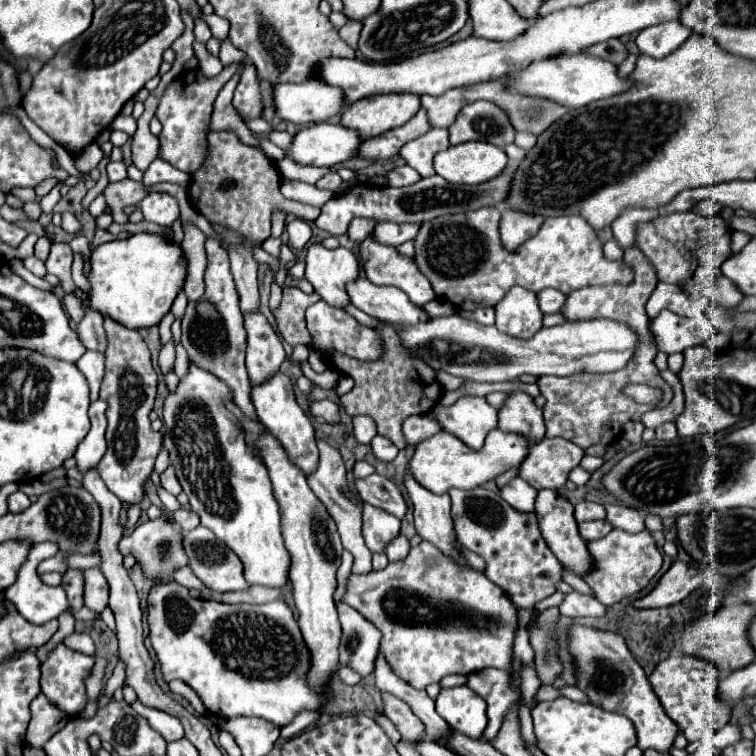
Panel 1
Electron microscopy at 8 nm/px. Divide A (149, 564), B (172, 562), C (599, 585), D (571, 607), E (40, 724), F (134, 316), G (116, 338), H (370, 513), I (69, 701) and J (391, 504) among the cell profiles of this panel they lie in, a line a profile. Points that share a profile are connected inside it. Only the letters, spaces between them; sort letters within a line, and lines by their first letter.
A B
C
D
E
F
G
H
I
J

